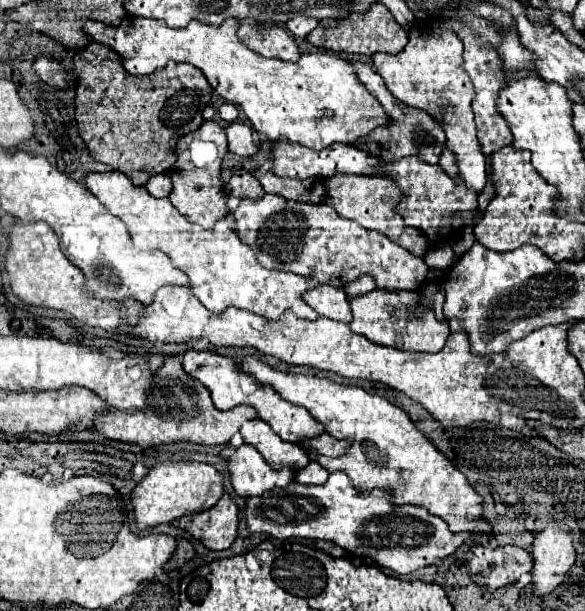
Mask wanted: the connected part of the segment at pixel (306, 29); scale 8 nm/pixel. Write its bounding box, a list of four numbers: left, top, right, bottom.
[286,18,318,36]

